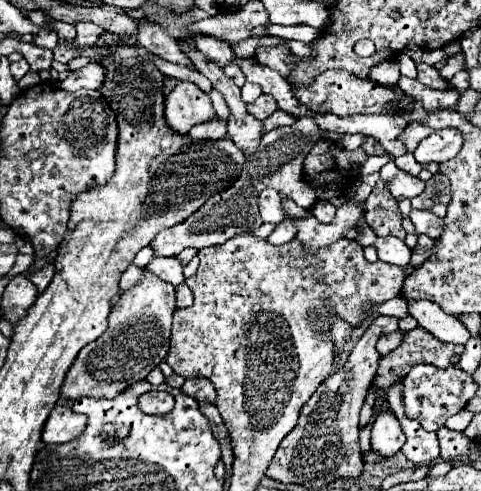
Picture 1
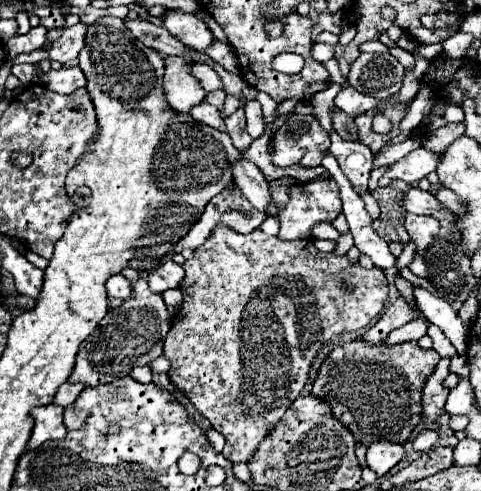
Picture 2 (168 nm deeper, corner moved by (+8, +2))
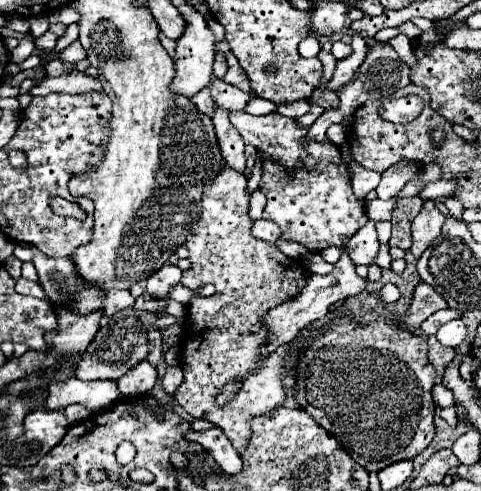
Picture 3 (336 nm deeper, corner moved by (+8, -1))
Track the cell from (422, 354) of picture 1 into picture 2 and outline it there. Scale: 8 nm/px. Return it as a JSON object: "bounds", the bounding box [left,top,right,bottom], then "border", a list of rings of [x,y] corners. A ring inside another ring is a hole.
{"bounds":[310,339,440,447],"border":[[[354,339],[336,345],[326,355],[312,381],[310,395],[326,401],[332,415],[342,421],[358,443],[366,447],[374,441],[406,443],[420,425],[420,391],[438,361],[440,355],[420,349],[418,341],[384,345]]]}

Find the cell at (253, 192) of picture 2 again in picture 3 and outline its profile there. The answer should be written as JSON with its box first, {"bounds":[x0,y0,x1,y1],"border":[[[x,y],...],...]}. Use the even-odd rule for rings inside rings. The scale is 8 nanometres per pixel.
{"bounds":[212,108,246,176],"border":[[[216,108],[214,116],[212,116],[214,128],[216,128],[216,136],[218,136],[218,144],[222,150],[224,160],[228,162],[228,166],[240,174],[246,176],[246,158],[244,158],[244,140],[242,136],[236,132],[236,128],[232,128],[230,120],[228,120],[228,112],[222,108]]]}

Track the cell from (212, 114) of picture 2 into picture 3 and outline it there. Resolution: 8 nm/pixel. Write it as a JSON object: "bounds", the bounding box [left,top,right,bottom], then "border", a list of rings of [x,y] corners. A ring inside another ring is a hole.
{"bounds":[192,88,216,116],"border":[[[208,88],[200,90],[200,92],[196,94],[196,98],[192,98],[192,102],[194,102],[196,108],[198,108],[202,114],[206,114],[206,116],[212,116],[214,110],[216,110],[216,104],[212,104],[212,98],[210,98]]]}

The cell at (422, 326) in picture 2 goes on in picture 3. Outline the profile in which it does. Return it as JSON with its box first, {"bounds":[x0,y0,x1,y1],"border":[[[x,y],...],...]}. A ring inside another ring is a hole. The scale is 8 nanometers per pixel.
{"bounds":[420,308,460,336],"border":[[[450,308],[440,310],[440,312],[434,312],[430,318],[426,318],[426,320],[422,322],[420,330],[422,330],[426,336],[436,334],[436,332],[438,332],[438,328],[440,328],[442,324],[446,324],[448,320],[454,320],[454,318],[460,318],[460,314],[458,314],[456,310],[450,310]]]}

